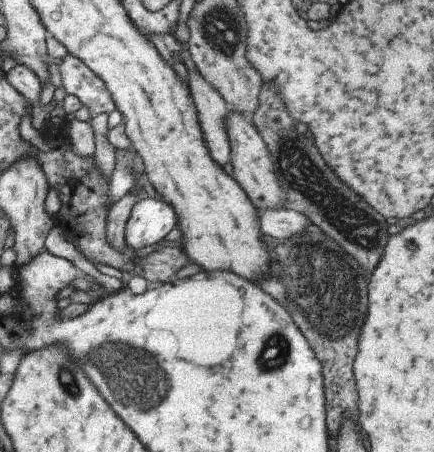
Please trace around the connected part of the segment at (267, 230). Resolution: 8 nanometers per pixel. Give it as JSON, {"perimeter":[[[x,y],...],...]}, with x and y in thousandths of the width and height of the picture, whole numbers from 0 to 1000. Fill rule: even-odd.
{"perimeter":[[[592,462],[592,487],[604,518],[638,531],[677,533],[719,498],[712,485],[689,467]]]}

